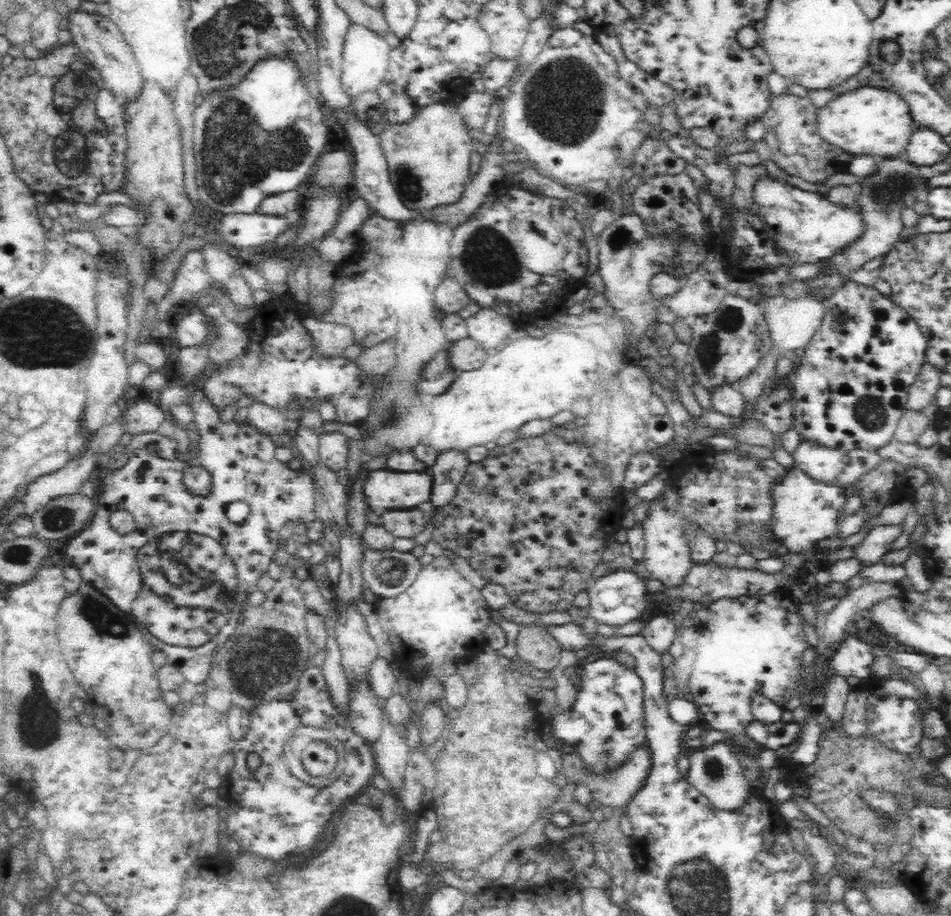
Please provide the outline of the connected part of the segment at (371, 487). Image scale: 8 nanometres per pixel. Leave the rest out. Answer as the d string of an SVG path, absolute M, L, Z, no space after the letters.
M380 465L368 476L364 493L374 517L381 509L426 507L431 497L432 482L430 468L398 472Z

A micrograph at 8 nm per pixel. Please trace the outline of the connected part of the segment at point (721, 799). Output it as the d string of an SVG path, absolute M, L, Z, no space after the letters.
M715 737L708 745L698 749L688 749L685 753L685 775L687 780L706 798L721 810L738 810L750 797L752 788L742 775L742 767L736 756L730 751L729 741Z

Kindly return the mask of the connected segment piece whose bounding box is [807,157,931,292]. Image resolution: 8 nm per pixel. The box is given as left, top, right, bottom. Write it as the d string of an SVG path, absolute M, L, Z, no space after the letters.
M902 157L880 160L880 170L872 176L864 177L856 182L858 199L856 204L864 213L866 221L866 232L860 240L832 256L835 268L842 275L832 277L821 277L811 281L809 288L816 292L816 286L821 288L835 286L841 287L847 280L855 277L868 276L871 269L880 259L898 242L903 234L907 233L914 225L912 219L920 217L920 209L923 205L927 186L928 175L931 172L906 161Z

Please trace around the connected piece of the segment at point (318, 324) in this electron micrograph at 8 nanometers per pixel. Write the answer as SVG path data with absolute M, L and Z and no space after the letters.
M307 315L304 319L304 326L311 330L319 352L326 356L344 355L353 350L356 339L352 324L353 322L340 323L340 321L316 319L311 315Z

